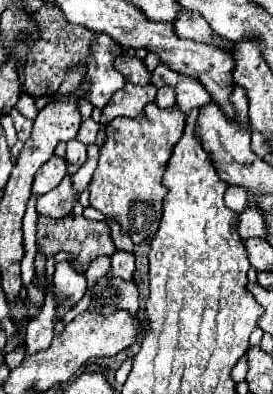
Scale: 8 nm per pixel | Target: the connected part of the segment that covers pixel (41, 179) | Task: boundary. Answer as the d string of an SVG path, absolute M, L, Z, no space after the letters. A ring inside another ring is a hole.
M51 157L51 159L37 171L37 175L35 175L35 179L33 179L31 193L33 193L35 197L41 197L41 195L49 193L51 189L55 189L55 187L61 183L61 179L65 177L65 173L67 173L67 163L65 163L65 159L61 159L61 157Z

